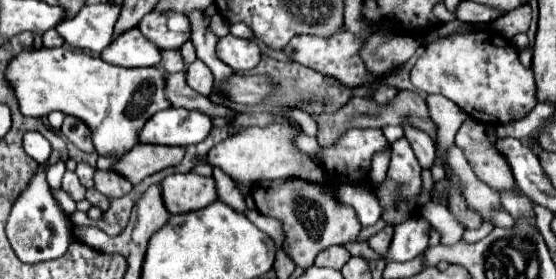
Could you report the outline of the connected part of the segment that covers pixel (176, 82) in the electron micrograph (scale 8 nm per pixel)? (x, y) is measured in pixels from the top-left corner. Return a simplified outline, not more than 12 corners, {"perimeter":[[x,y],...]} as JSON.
{"perimeter":[[184,72],[164,76],[164,92],[176,108],[230,114],[186,86]]}

